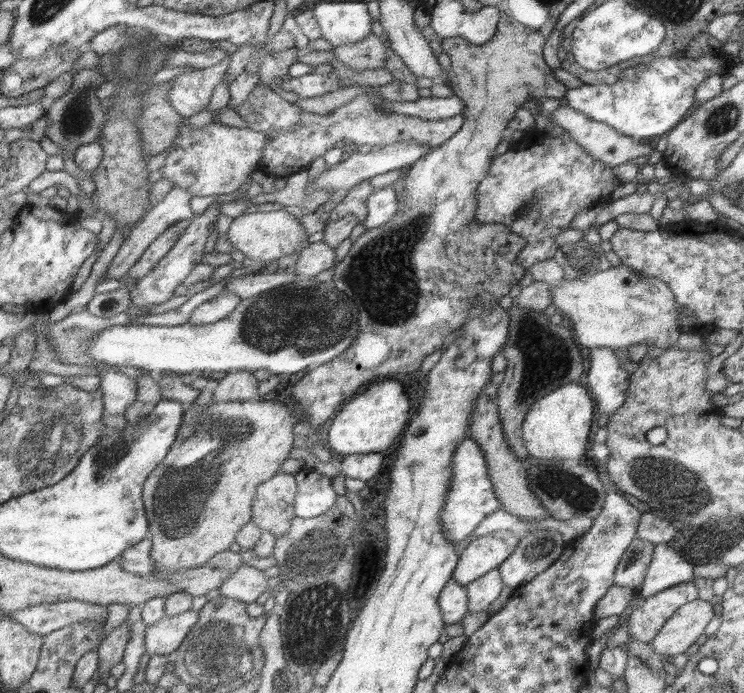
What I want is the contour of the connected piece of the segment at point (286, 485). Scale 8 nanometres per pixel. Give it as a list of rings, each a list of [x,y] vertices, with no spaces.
[[[283,471],[274,474],[269,480],[261,482],[255,488],[255,496],[253,496],[253,502],[251,502],[250,520],[262,531],[273,533],[275,538],[287,533],[291,526],[290,520],[295,516],[293,505],[296,492],[295,474],[286,474]]]

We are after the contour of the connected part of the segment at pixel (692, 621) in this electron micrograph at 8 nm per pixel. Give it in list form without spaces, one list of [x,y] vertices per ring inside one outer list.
[[[699,598],[679,606],[650,641],[651,649],[662,658],[685,653],[713,616],[712,604]]]

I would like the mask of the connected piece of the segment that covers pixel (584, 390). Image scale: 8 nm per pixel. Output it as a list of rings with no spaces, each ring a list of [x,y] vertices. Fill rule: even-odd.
[[[581,382],[561,384],[535,400],[521,425],[522,439],[528,454],[533,458],[555,462],[577,462],[582,454],[587,454],[585,446],[589,442],[595,406],[588,388]]]

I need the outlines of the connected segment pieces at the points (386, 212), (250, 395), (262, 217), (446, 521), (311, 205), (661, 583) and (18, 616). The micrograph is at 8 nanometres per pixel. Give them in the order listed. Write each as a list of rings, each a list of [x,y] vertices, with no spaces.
[[[383,186],[366,199],[365,229],[389,221],[397,210],[397,200],[392,186]]]
[[[249,370],[229,371],[218,380],[212,402],[249,401],[258,398],[259,382]]]
[[[283,209],[273,212],[253,212],[241,214],[230,222],[226,232],[227,241],[234,250],[239,250],[247,259],[266,265],[276,262],[282,256],[297,254],[307,244],[307,234],[303,226]]]
[[[466,437],[455,446],[455,452],[451,456],[451,482],[439,512],[441,531],[447,537],[447,541],[459,542],[477,528],[483,517],[499,508],[499,499],[495,497],[495,491],[491,487],[491,479],[487,475],[487,465],[483,461],[481,447],[471,437]]]
[[[302,169],[289,175],[281,190],[275,190],[264,197],[252,199],[248,204],[258,205],[266,200],[271,203],[278,203],[283,207],[296,206],[315,212],[320,205],[328,200],[332,193],[317,191],[307,194],[308,175],[306,171],[306,169]]]
[[[665,542],[657,543],[638,592],[647,598],[670,586],[692,581],[693,570],[693,564],[684,560],[679,552],[671,550]]]
[[[81,600],[42,603],[5,614],[5,617],[21,624],[29,633],[49,635],[66,625],[90,621],[97,625],[107,620],[106,606],[98,606]]]

